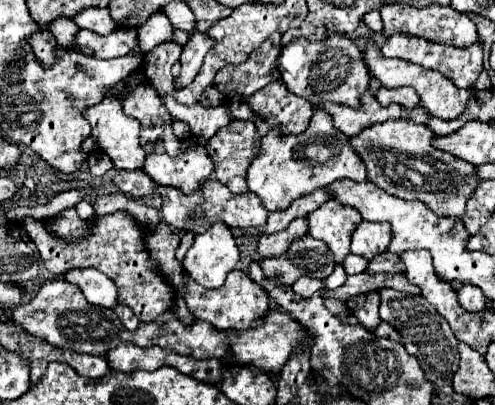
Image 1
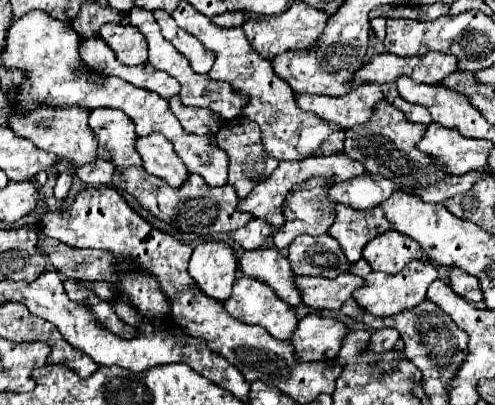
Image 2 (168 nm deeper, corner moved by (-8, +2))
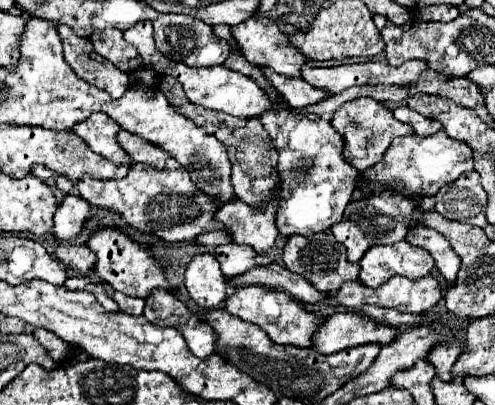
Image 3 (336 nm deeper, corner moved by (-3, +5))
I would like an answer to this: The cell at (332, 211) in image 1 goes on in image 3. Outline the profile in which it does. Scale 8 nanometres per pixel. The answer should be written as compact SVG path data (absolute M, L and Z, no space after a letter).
M389 191L379 193L379 195L367 197L363 201L349 203L343 213L343 219L331 227L331 233L335 235L335 239L339 243L343 243L347 247L349 261L357 263L369 247L391 245L391 243L403 241L405 235L409 233L409 227L411 227L411 213L417 207L419 207L419 203L409 201L407 197L403 197L399 193L389 193Z

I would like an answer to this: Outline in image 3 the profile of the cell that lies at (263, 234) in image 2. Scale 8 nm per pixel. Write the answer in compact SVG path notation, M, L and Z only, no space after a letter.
M209 231L209 233L203 233L195 239L197 245L203 245L203 247L217 247L217 245L225 245L225 243L231 243L231 239L227 237L227 233L223 231Z

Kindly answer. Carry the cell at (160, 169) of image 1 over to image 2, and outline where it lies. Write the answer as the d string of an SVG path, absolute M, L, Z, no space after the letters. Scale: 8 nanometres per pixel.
M144 136L136 140L136 148L144 160L144 170L166 180L172 188L180 188L188 180L188 170L184 162L176 156L172 144L160 136Z

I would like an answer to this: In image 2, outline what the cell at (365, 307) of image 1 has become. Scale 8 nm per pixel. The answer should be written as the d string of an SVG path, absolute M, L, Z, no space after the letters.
M412 258L406 268L402 268L398 274L384 274L384 272L372 272L366 278L366 284L358 288L352 298L358 302L360 308L374 316L392 316L396 312L402 312L404 308L412 308L420 304L420 300L426 300L428 286L438 278L438 270L430 260Z

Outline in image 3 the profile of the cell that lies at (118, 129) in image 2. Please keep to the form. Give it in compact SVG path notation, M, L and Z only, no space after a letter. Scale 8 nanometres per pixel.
M93 113L87 121L75 125L73 129L83 141L97 153L107 157L109 161L115 163L131 163L131 157L119 149L119 143L115 141L115 133L119 131L119 125L115 125L111 119L107 119L103 113Z

